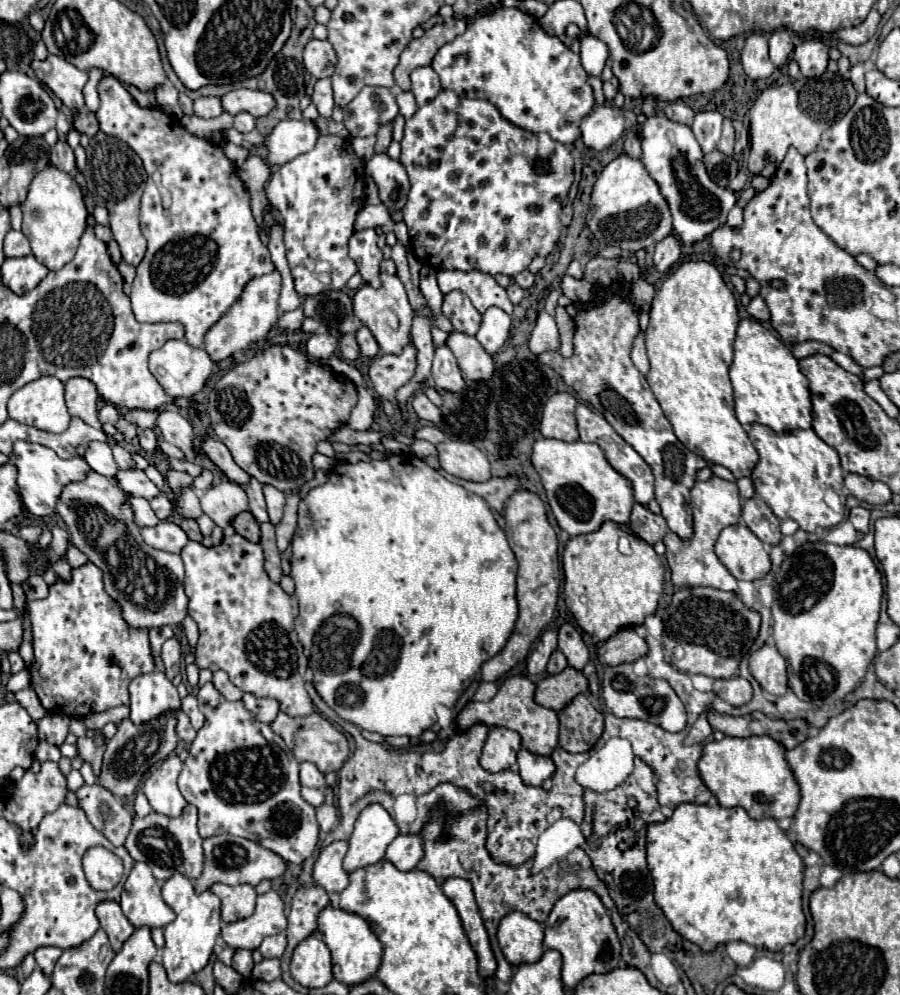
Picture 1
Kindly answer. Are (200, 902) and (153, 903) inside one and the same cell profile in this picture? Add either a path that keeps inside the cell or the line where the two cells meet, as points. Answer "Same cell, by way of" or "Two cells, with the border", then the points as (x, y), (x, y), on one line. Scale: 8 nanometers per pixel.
Two cells, with the border (161, 883), (162, 897), (176, 914), (176, 918), (163, 928)

